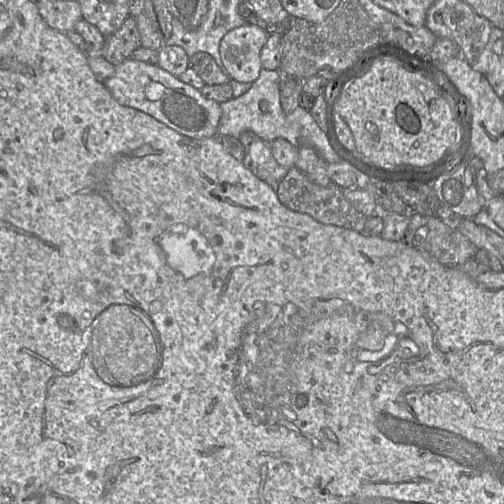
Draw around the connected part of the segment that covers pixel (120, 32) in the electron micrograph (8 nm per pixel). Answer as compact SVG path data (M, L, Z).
M129 15L122 26L109 36L105 36L102 57L114 66L131 58L133 52L142 47L136 17Z

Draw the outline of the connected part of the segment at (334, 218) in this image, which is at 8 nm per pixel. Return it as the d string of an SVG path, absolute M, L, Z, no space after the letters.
M292 167L281 181L277 190L279 201L287 208L310 215L322 224L330 224L361 232L367 221L367 216L358 212L343 195L342 189L331 183L323 187L313 183L297 167Z

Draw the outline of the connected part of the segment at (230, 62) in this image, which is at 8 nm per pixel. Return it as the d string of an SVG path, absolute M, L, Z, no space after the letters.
M250 23L227 32L220 43L221 60L228 76L242 83L253 83L262 69L261 50L269 33Z

